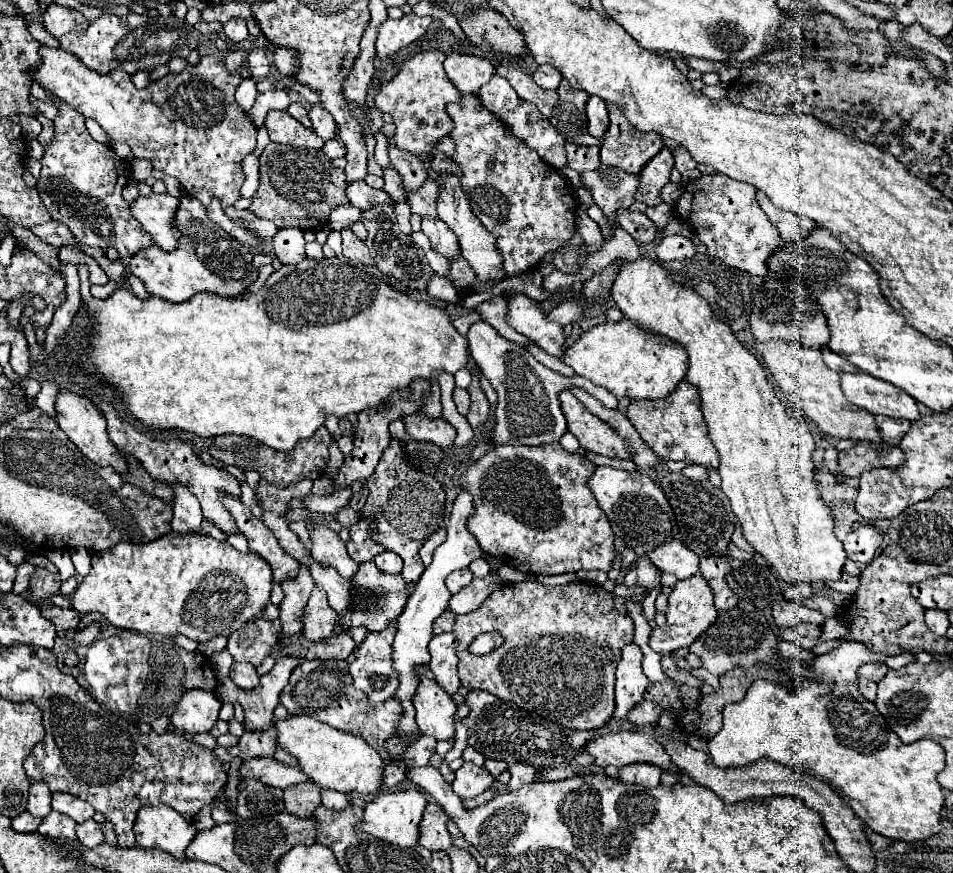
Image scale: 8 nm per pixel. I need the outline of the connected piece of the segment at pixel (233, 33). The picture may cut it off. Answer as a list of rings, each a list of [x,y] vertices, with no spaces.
[[[232,19],[228,23],[224,23],[224,33],[230,41],[244,41],[248,37],[248,29],[246,29],[246,21],[244,19]]]

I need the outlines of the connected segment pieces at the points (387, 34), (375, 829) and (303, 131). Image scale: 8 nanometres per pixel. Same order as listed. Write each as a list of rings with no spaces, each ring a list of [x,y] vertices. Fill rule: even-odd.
[[[406,13],[406,15],[402,15],[402,19],[388,17],[378,27],[376,55],[388,57],[388,55],[396,53],[398,49],[408,47],[412,41],[420,39],[426,33],[430,21],[432,21],[432,17],[418,17],[414,13]]]
[[[416,789],[382,793],[364,807],[364,819],[356,825],[356,831],[368,833],[372,837],[378,837],[382,841],[388,841],[400,847],[414,847],[418,841],[418,821],[422,819],[424,807],[426,807],[426,797]]]
[[[270,111],[266,115],[266,129],[274,143],[286,143],[294,147],[322,149],[324,141],[312,131],[296,121],[288,111]]]

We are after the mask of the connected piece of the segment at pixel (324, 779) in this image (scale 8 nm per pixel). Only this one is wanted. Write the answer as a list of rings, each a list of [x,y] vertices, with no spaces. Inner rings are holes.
[[[288,717],[286,721],[276,721],[278,729],[278,745],[284,751],[294,755],[304,769],[304,773],[318,783],[322,789],[334,789],[340,793],[358,793],[370,795],[382,789],[382,771],[384,761],[378,751],[360,735],[352,735],[346,731],[338,731],[326,723],[320,723],[312,717]]]

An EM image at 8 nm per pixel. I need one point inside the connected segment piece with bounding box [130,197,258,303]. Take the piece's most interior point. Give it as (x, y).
(208, 259)

